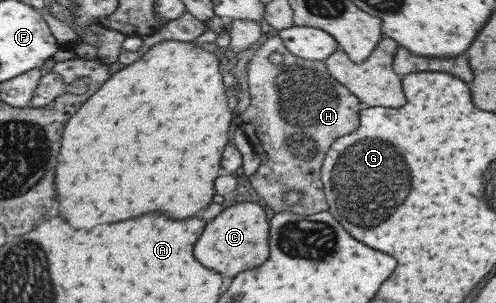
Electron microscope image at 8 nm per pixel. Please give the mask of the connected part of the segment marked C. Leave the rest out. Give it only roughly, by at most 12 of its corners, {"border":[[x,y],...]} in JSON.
{"border":[[258,202],[210,222],[196,258],[230,278],[271,256]]}

